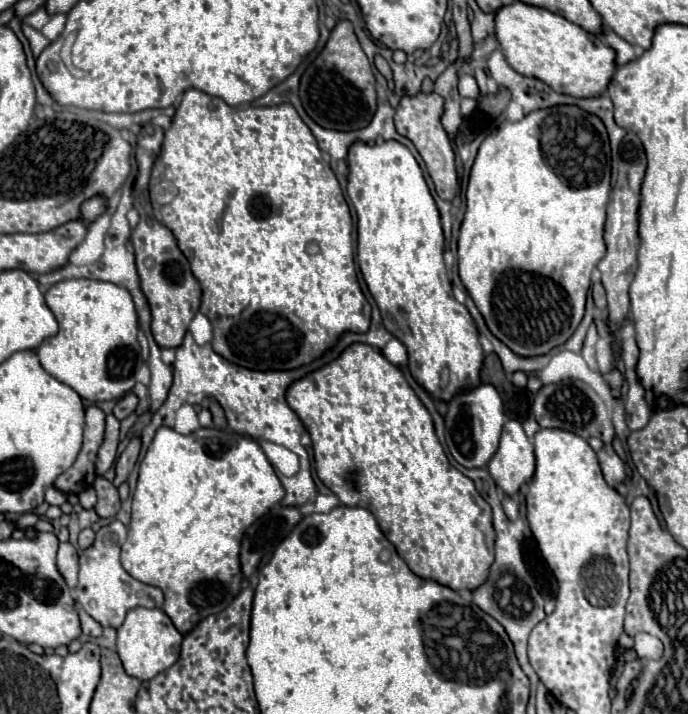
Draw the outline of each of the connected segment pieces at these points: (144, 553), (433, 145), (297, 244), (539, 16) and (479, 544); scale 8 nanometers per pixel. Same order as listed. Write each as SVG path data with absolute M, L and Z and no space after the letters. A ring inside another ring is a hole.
M160 427L140 463L130 531L120 555L122 567L134 579L164 591L164 613L184 635L192 631L198 621L226 609L240 593L244 579L240 569L240 541L244 531L282 501L282 497L284 487L254 437L210 427L182 435L170 427Z
M418 93L418 95L404 95L396 107L396 113L394 113L394 125L396 125L396 131L404 137L408 137L418 153L422 155L426 167L428 167L428 173L436 185L436 193L446 199L446 201L452 201L454 195L456 195L456 189L458 189L458 175L456 175L456 167L454 167L454 151L452 151L452 145L450 145L450 139L444 131L444 127L440 125L440 115L442 115L442 97L438 93L430 93L430 95L424 95L424 93Z
M188 89L182 97L180 107L172 119L172 127L164 135L160 157L154 163L149 185L154 217L164 223L176 237L180 251L190 261L194 277L202 285L202 305L204 313L212 327L214 339L212 347L218 355L230 363L252 369L252 371L290 371L302 365L320 359L328 349L332 349L342 333L366 333L370 327L370 303L366 301L354 267L354 243L352 243L352 217L348 203L342 195L338 179L330 165L322 159L322 153L316 145L316 139L308 125L300 119L296 109L290 103L276 107L230 107L222 99L202 93L198 89Z
M520 1L498 11L496 37L514 71L548 83L556 93L572 97L600 97L616 69L616 51L598 35L584 31L558 13Z
M354 343L336 361L292 383L286 401L312 437L320 481L336 493L340 503L348 507L368 507L376 515L386 539L396 547L412 573L422 579L434 579L452 591L474 591L486 581L490 565L494 563L496 541L492 509L476 491L474 481L448 463L434 435L434 423L428 409L396 365L376 347Z

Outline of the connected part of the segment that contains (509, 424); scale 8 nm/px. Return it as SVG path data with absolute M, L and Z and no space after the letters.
M516 419L506 421L498 451L488 461L492 479L506 495L514 495L520 485L532 479L534 467L534 449L522 429L522 423Z

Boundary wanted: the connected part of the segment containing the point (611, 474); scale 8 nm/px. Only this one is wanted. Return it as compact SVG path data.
M604 445L604 447L598 451L598 461L600 461L600 467L602 467L604 481L606 481L610 487L616 487L618 483L624 483L624 479L626 479L624 465L622 465L620 457L616 455L616 451L612 449L612 445Z

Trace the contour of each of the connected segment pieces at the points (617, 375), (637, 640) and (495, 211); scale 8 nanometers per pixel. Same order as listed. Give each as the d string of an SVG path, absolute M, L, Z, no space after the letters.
M614 367L612 371L604 373L604 375L602 375L602 379L604 379L604 381L606 381L606 385L610 387L612 395L614 395L614 397L620 397L620 389L622 389L622 383L624 383L624 375Z
M638 633L638 635L634 635L634 651L642 659L660 659L664 647L662 647L660 639L656 639L654 635Z
M556 105L550 109L538 109L528 113L524 119L512 123L504 121L494 133L490 133L476 155L476 161L470 171L468 179L468 191L466 191L466 215L460 227L458 235L458 269L460 279L468 291L468 295L474 299L476 307L486 319L488 329L506 343L514 353L522 357L532 355L544 355L550 353L554 347L566 343L570 335L576 331L584 317L584 303L586 293L590 289L590 275L596 263L606 255L606 243L604 243L604 223L606 223L606 205L610 199L610 145L608 145L608 133L604 123L580 109L578 105Z

